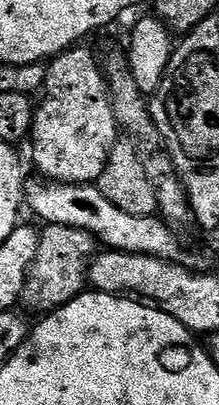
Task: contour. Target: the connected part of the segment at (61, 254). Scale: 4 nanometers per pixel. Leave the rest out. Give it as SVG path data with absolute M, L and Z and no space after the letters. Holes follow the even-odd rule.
M48 225L41 231L39 253L27 273L25 288L21 294L24 310L48 313L67 305L86 290L89 264L92 263L99 244L91 233L75 229L71 225ZM29 310L29 311L28 311Z

